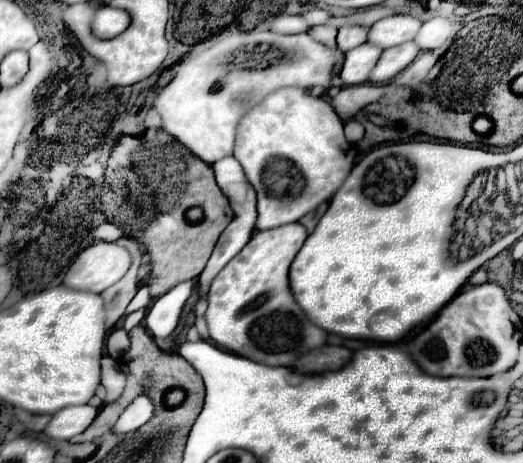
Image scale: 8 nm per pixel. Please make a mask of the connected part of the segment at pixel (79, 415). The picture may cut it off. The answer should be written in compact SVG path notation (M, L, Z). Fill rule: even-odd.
M91 405L65 407L53 415L49 425L45 427L45 435L51 439L71 439L73 435L83 433L93 423L97 413L99 409Z

